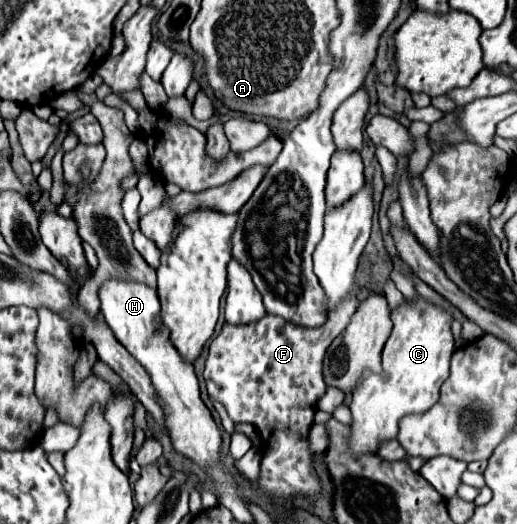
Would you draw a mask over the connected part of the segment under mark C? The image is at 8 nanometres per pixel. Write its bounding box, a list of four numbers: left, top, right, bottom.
[352,296,454,456]

